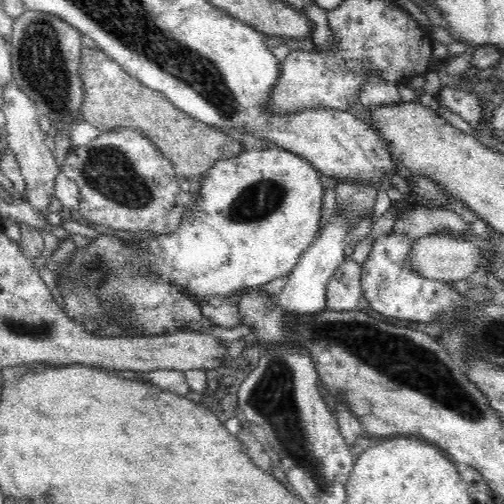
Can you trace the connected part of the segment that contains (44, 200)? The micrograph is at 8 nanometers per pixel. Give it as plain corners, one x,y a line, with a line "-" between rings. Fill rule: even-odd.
10,81
3,88
3,104
1,109
6,117
6,124
3,131
6,133
5,146
9,147
17,160
23,180
25,181
24,200
40,214
48,215
46,209
50,200
55,196
55,178
58,176
59,168
54,159
54,154
44,143
45,133
40,127
34,101
14,83
-
45,210
45,214
44,211

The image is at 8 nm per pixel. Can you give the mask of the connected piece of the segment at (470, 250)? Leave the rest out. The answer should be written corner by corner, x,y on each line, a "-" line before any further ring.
438,234
422,236
416,239
412,252
410,252
410,267
418,271
422,277
428,279
442,279
454,282
468,278
479,270
480,260
486,251
494,251
491,245
484,244
476,238
462,237
459,235

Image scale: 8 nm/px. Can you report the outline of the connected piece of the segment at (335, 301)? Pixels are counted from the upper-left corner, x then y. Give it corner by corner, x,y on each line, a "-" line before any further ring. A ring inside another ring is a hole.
346,258
328,282
327,308
334,311
355,311
362,293
361,264

